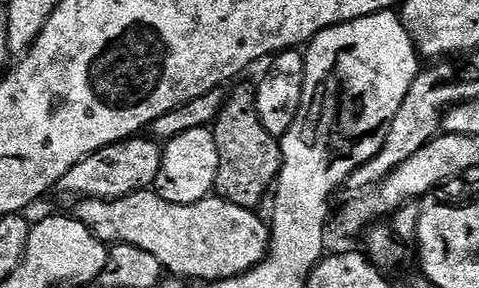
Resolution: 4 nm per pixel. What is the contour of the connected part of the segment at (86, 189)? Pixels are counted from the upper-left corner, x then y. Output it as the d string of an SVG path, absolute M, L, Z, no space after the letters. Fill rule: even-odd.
M150 136L127 138L124 142L114 142L113 144L109 144L105 148L101 148L89 156L85 156L85 160L73 164L73 168L69 168L69 172L63 178L61 186L62 189L67 189L71 194L79 194L75 196L78 196L80 199L124 198L138 190L145 190L154 187L162 159L163 151L160 143L156 142L154 138Z

